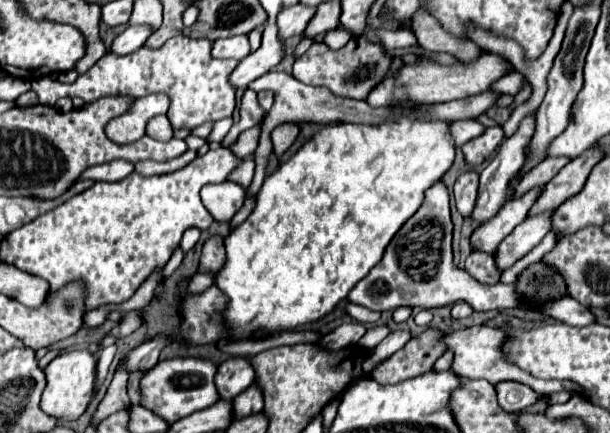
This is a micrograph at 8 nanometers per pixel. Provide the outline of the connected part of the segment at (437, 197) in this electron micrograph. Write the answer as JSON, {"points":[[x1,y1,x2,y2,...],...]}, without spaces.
{"points":[[439,182,435,184,435,188,431,188,431,192,427,192,423,208,419,208,419,212,415,212,415,216,411,216,411,220,407,220,407,224,395,234,395,240,391,240,387,252,383,254,383,260,375,266,375,272,371,272,367,280,359,280,359,284,351,290,351,296,347,298,359,306,377,312,395,310,401,306,431,310,455,302,467,302,477,312,517,308,517,310,533,310,551,316,569,326,593,324,593,314,569,296,533,308,531,304,525,306,525,302,519,300,515,284,501,284,501,282,493,286,479,284,473,276,469,276,467,272,459,270,453,264,451,232,453,232,453,224,449,214,449,192,445,184]]}

